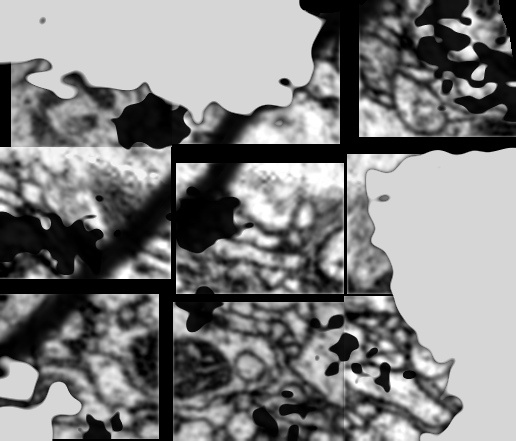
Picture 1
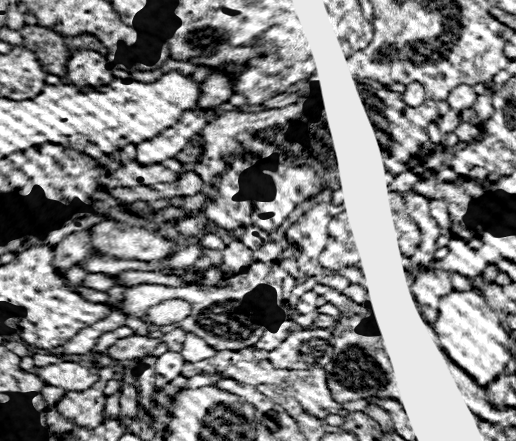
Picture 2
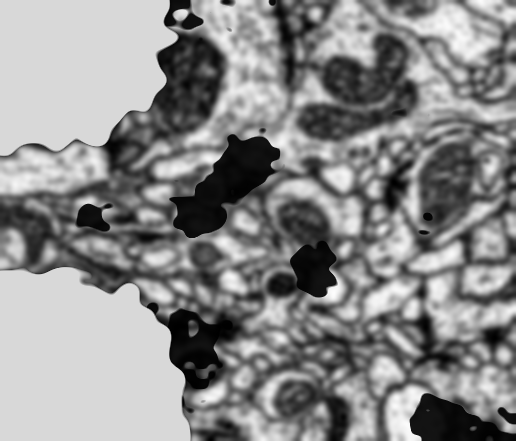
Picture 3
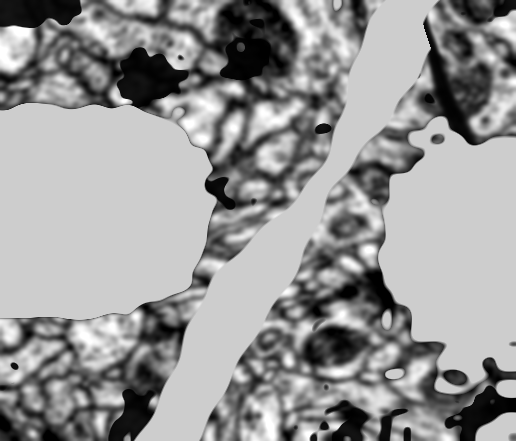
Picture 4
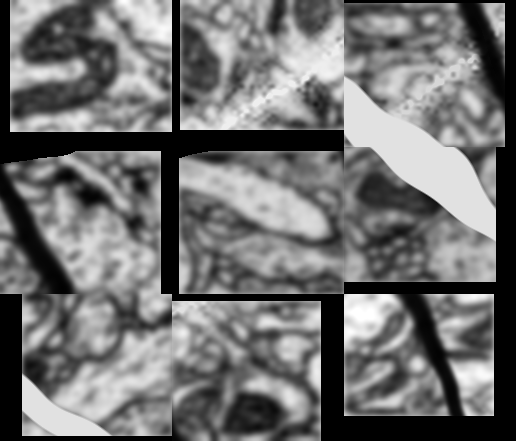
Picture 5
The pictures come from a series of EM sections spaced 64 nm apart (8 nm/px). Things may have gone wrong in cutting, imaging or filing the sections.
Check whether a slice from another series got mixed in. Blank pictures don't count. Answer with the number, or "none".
none

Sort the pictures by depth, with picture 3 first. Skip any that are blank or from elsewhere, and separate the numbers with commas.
3, 4, 5, 2, 1

